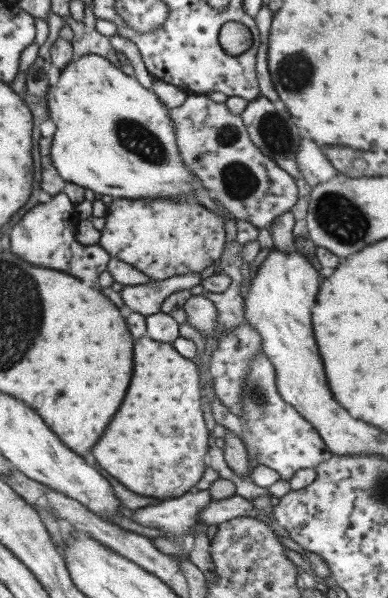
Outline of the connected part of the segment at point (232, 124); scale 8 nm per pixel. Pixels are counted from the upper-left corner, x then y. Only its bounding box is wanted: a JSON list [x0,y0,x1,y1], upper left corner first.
[169,93,297,229]

